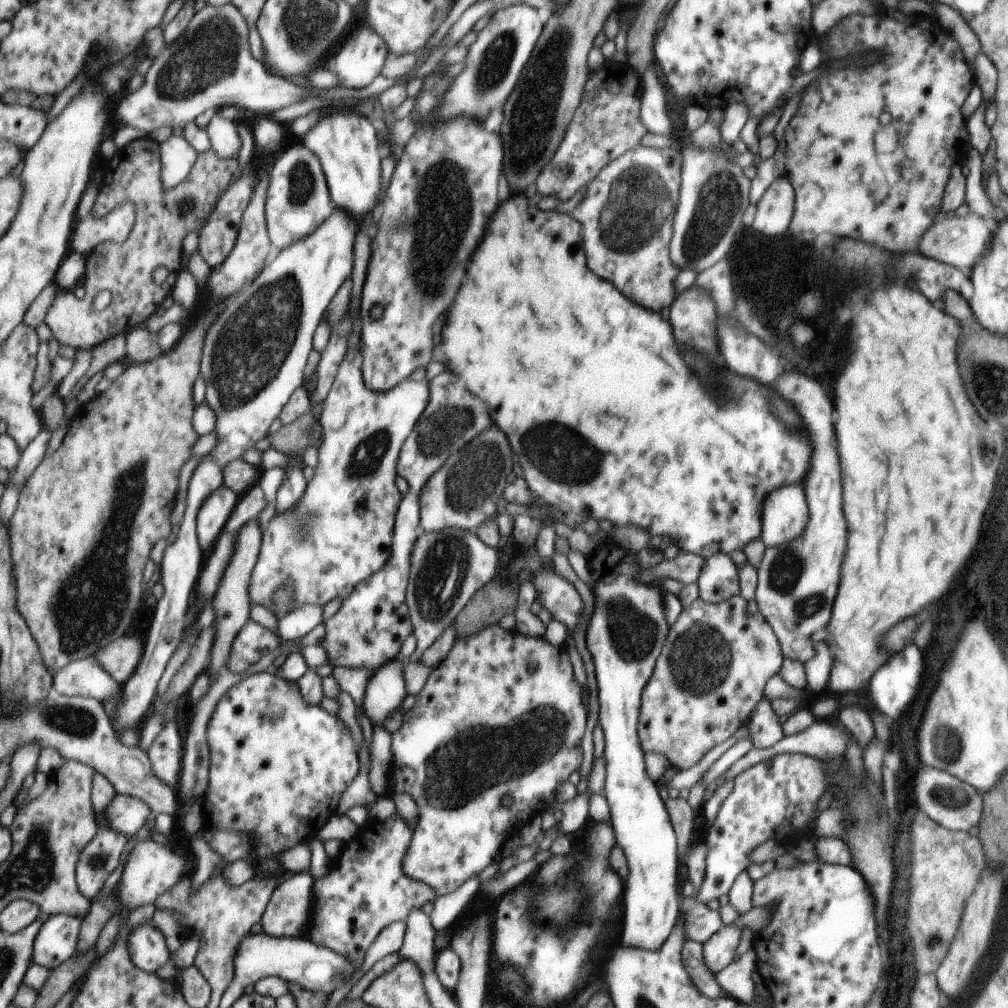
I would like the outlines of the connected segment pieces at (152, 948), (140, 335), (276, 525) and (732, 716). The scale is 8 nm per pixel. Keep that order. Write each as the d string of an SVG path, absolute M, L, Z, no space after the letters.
M141 924L139 928L133 930L129 936L129 950L131 950L131 960L145 972L157 974L171 958L170 948L167 946L167 936L149 924Z
M141 326L127 334L127 358L134 363L146 363L164 354L159 348L158 332L149 332Z
M351 331L347 340L347 356L329 396L324 400L320 419L325 436L318 450L313 478L307 484L303 499L294 508L285 510L285 514L276 512L262 528L263 550L251 578L251 604L272 611L273 594L285 584L295 590L295 606L291 612L306 604L325 606L334 598L344 601L359 583L379 572L390 558L394 519L400 503L399 492L395 488L395 462L399 448L427 406L430 384L425 377L417 381L405 379L385 392L371 392L362 383L360 341L360 334Z
M739 595L717 604L697 598L689 608L679 612L670 626L659 664L654 664L655 676L647 679L647 692L643 692L643 748L665 756L671 769L691 768L708 750L745 725L753 706L763 696L765 682L781 668L781 645L773 629L758 612L750 614L745 607L746 600Z

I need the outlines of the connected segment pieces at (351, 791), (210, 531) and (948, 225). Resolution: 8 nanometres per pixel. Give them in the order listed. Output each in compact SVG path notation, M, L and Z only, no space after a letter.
M367 762L367 766L357 768L355 778L349 782L347 790L343 793L337 816L343 816L345 812L355 806L364 806L369 809L375 804L377 796L371 792L367 776L369 776L369 762Z
M223 484L205 500L198 514L198 536L206 555L211 552L240 500L234 490Z
M967 213L966 216L951 216L951 218L939 217L930 228L925 230L925 240L921 238L915 252L921 256L936 260L937 262L954 266L959 269L965 277L969 277L971 266L979 262L979 258L987 252L989 242L993 238L995 225L988 220Z

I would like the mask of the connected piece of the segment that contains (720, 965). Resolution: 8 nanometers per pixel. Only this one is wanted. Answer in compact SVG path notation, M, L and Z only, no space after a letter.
M723 925L702 944L703 947L703 966L707 972L716 975L721 972L737 955L735 948L741 936L741 929L737 926Z

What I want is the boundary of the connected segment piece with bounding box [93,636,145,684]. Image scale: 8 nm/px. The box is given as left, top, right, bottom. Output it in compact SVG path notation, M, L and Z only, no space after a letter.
M123 636L115 644L109 644L109 648L95 652L93 656L115 680L125 684L135 674L143 658L145 644L139 636Z

